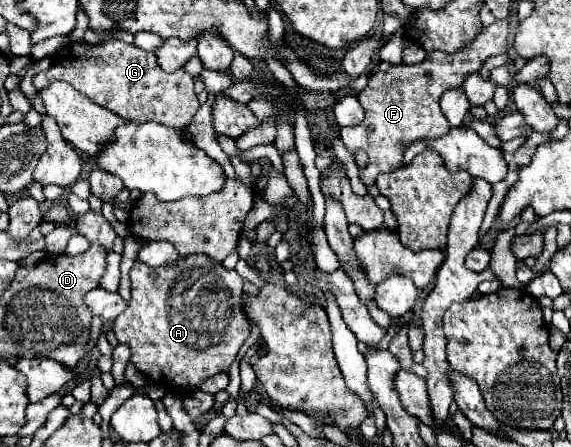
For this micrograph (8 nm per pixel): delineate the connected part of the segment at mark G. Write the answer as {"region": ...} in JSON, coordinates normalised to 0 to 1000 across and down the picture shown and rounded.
{"region":[[[208,87],[180,92],[170,101],[124,96],[110,105],[93,123],[93,145],[58,172],[58,190],[61,199],[72,199],[96,177],[124,186],[170,235],[226,271],[275,271],[289,284],[324,289],[349,248],[349,226],[338,204],[338,168],[327,159],[289,163],[275,145],[271,119],[222,101]]]}

